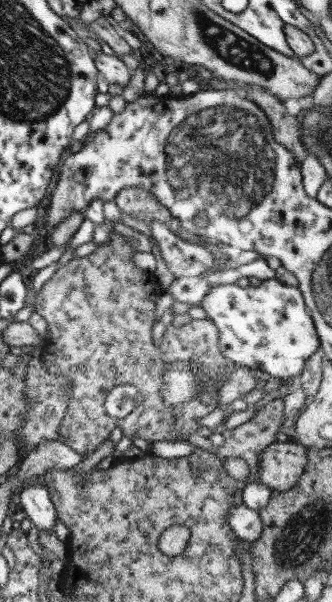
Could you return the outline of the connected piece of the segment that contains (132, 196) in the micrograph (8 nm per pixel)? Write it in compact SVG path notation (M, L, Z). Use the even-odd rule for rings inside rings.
M125 187L120 189L113 202L119 211L130 215L131 219L150 226L151 221L159 221L160 224L169 226L171 215L169 211L156 201L156 198L148 193L146 189L139 187Z

